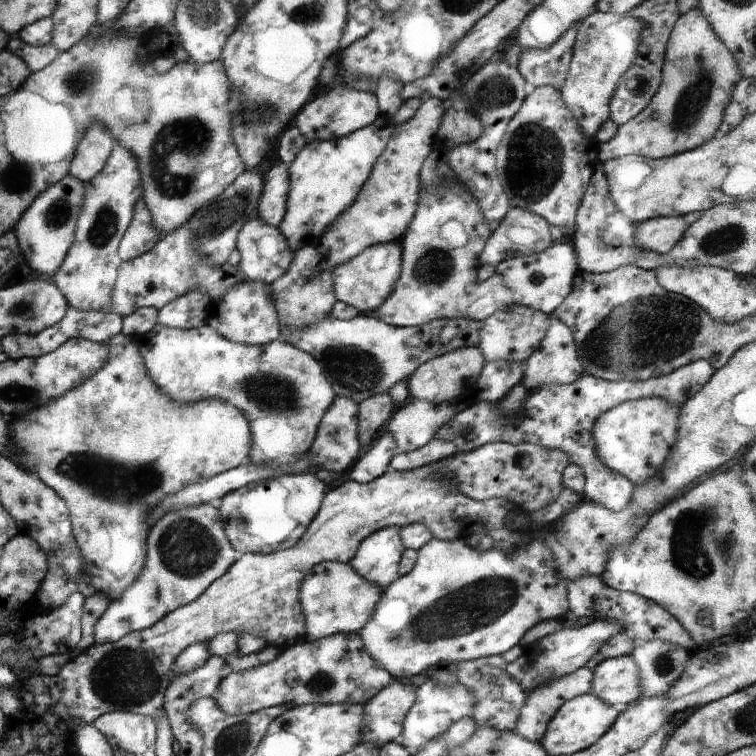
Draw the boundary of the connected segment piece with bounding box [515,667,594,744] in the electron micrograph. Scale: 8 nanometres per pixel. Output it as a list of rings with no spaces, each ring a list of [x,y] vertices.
[[[582,667],[576,670],[576,672],[568,674],[568,676],[552,678],[546,686],[540,686],[540,688],[532,690],[530,694],[526,693],[526,702],[524,702],[524,706],[520,709],[520,716],[518,716],[515,731],[522,735],[522,738],[528,740],[528,742],[541,744],[542,738],[545,737],[546,729],[549,728],[549,722],[556,716],[558,709],[570,699],[590,693],[593,689],[593,680],[593,672],[587,667]]]

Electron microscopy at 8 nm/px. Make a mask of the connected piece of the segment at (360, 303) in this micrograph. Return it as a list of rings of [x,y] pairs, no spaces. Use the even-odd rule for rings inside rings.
[[[399,242],[370,246],[356,258],[334,268],[334,296],[338,301],[357,308],[359,314],[375,314],[397,285],[401,276],[402,260],[402,246]]]

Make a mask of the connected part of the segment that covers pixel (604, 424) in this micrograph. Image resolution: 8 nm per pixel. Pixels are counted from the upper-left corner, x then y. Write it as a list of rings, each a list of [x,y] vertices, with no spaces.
[[[658,396],[632,398],[613,410],[602,414],[594,422],[593,439],[597,455],[610,470],[616,470],[636,489],[648,484],[662,466],[666,466],[678,440],[678,422],[681,421],[681,407],[670,404]]]

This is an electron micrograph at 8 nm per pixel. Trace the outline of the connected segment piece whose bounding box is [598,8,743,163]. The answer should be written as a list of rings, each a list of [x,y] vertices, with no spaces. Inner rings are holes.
[[[699,8],[681,14],[667,42],[660,90],[646,110],[620,125],[617,136],[612,141],[600,144],[598,162],[620,158],[624,154],[660,159],[664,158],[664,154],[682,154],[686,150],[702,146],[704,140],[712,138],[718,130],[724,108],[731,101],[732,88],[736,86],[736,82],[742,80],[740,65],[736,62],[734,54],[730,54],[728,47],[712,30],[708,19]],[[648,120],[658,120],[660,124],[650,126]],[[662,130],[666,130],[666,136]]]

